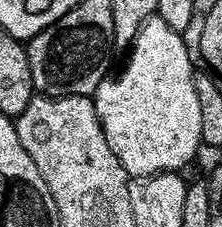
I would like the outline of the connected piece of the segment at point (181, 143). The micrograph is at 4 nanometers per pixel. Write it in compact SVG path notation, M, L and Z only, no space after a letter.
M152 19L137 29L134 49L126 60L126 69L117 76L103 80L92 97L96 114L102 123L104 138L112 146L112 154L120 158L127 177L155 176L161 172L178 172L185 164L194 160L198 147L203 147L200 132L200 104L197 102L196 87L193 86L195 65L190 64L190 52L186 49L183 33L164 26L160 19Z

